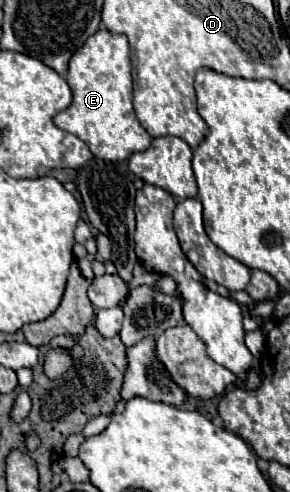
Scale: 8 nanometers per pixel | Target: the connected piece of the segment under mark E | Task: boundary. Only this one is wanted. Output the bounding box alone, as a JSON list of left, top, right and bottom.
[55,28,153,162]

